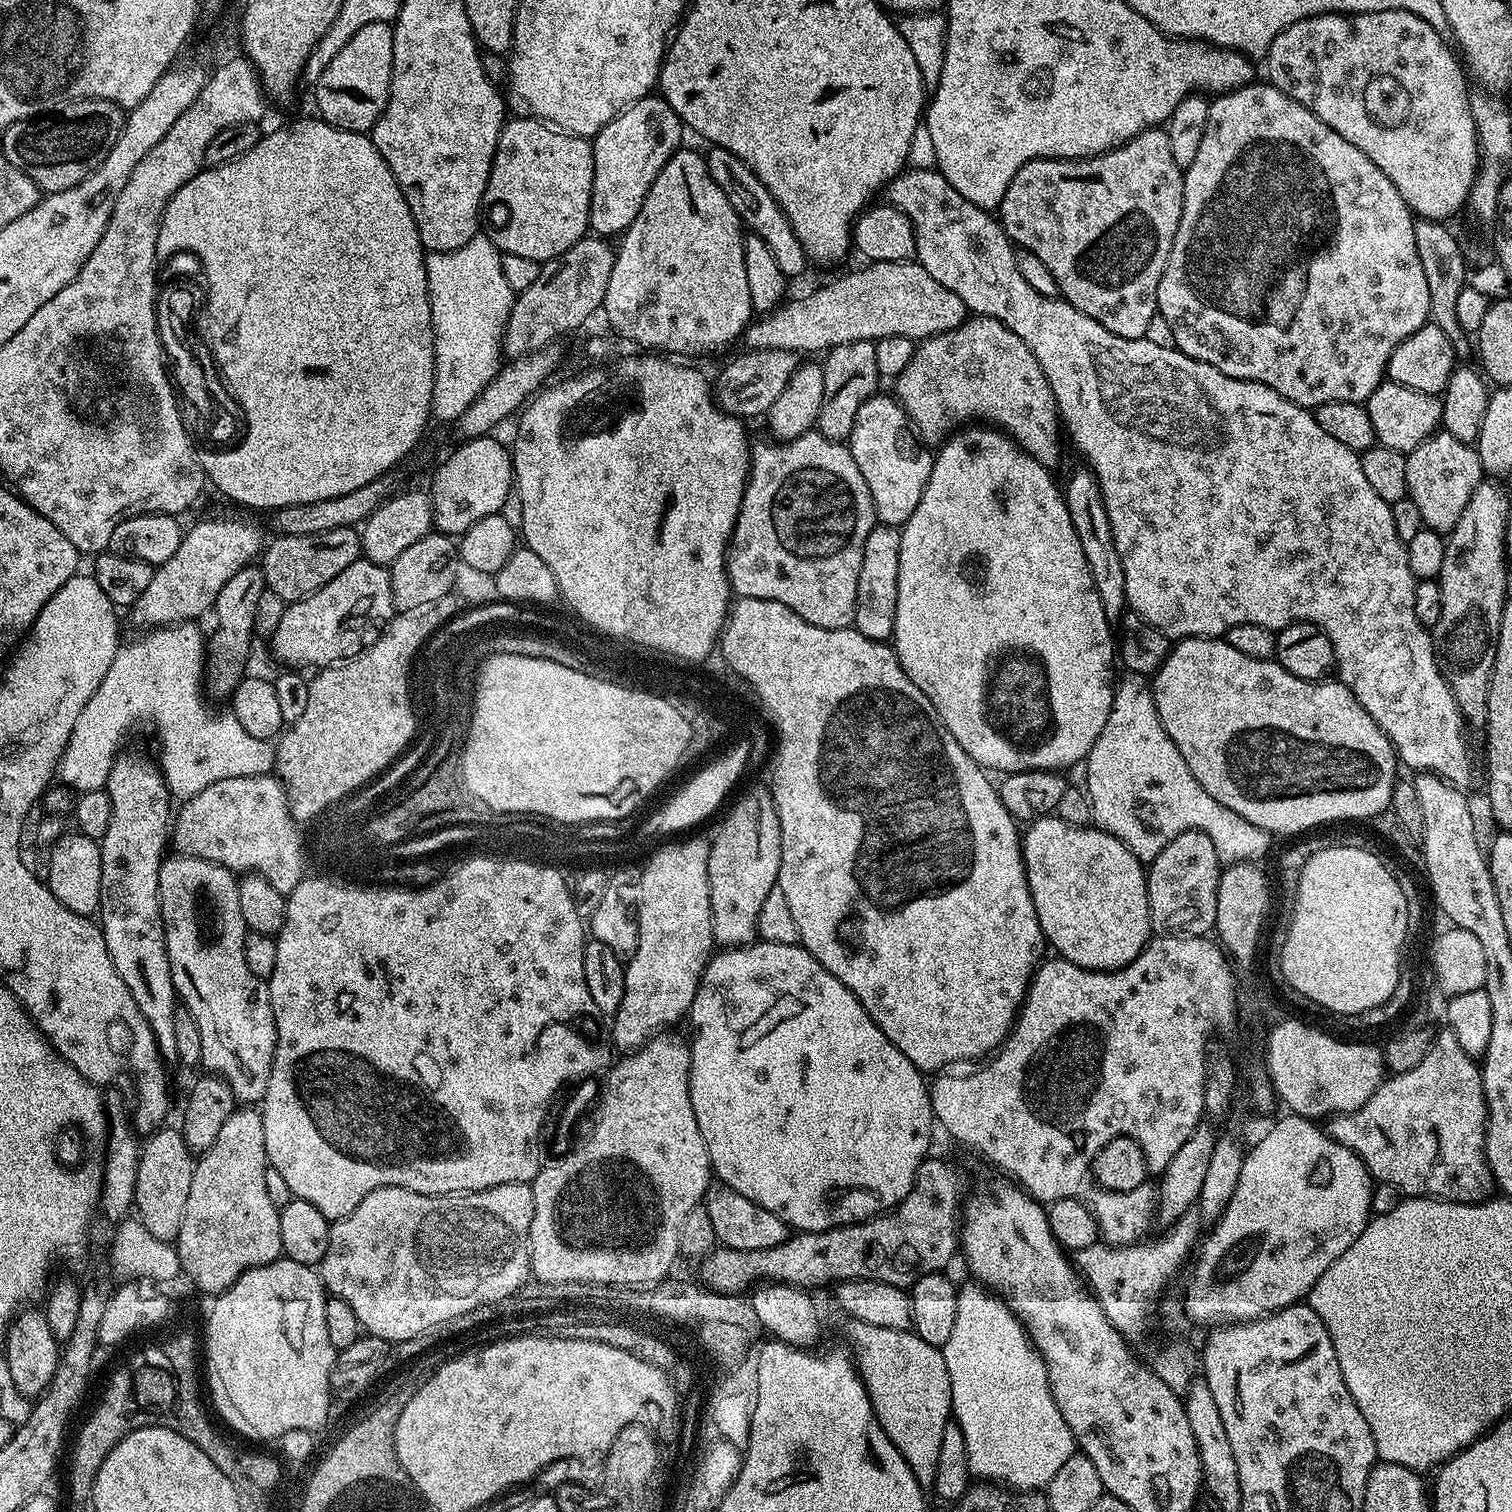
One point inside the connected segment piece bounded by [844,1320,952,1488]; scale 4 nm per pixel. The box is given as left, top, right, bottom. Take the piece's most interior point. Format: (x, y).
(908, 1384)

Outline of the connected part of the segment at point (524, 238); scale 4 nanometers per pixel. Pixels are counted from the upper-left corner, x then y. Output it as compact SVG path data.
M512 118L500 129L498 146L488 175L487 199L497 200L508 211L508 221L491 233L496 249L506 256L530 258L537 262L553 260L584 239L589 231L588 211L592 197L594 158L592 140L573 136L549 126L543 120Z

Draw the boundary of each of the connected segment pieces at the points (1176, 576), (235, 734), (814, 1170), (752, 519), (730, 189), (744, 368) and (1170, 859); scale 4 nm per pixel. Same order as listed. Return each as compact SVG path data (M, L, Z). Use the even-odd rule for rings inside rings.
M909 167L895 176L886 186L887 203L910 218L914 238L916 239L916 260L946 290L954 290L958 298L962 298L969 313L977 316L989 316L1002 322L1018 338L1030 346L1034 358L1038 358L1042 374L1046 374L1046 382L1050 382L1050 390L1056 399L1056 407L1060 409L1063 427L1072 435L1078 451L1084 455L1087 467L1095 476L1102 490L1102 502L1106 506L1106 514L1110 518L1110 530L1114 534L1114 546L1118 550L1118 558L1122 558L1122 570L1126 574L1127 607L1151 628L1157 628L1170 638L1187 638L1189 636L1223 637L1234 626L1253 624L1279 630L1291 624L1317 624L1323 628L1334 646L1336 655L1335 671L1339 679L1358 698L1360 705L1378 722L1378 726L1388 735L1388 741L1396 749L1401 765L1409 764L1420 774L1439 776L1441 780L1455 784L1457 788L1467 789L1472 780L1472 748L1468 745L1468 736L1464 733L1466 721L1460 713L1458 702L1440 673L1440 662L1436 659L1436 648L1432 645L1432 634L1429 629L1418 622L1418 614L1414 614L1414 598L1416 597L1416 575L1410 570L1408 550L1398 538L1398 530L1394 530L1394 514L1392 505L1387 504L1372 487L1366 474L1362 471L1360 453L1352 452L1350 446L1342 446L1331 434L1326 434L1322 426L1318 426L1315 415L1309 409L1298 406L1282 394L1278 394L1270 386L1259 384L1253 380L1230 378L1219 372L1214 366L1203 364L1200 360L1191 360L1185 352L1176 348L1154 346L1149 340L1127 340L1094 322L1086 314L1082 314L1073 304L1063 298L1043 296L1034 290L1034 286L1026 286L1026 278L1016 265L1017 249L1014 247L999 219L991 211L974 206L974 202L966 202L939 170L931 168Z
M192 622L182 624L166 624L163 628L149 628L141 631L141 636L136 636L132 641L121 643L114 654L114 662L110 662L110 670L106 670L106 678L102 678L102 682L98 686L98 690L94 690L94 694L90 694L90 702L86 702L86 706L82 706L82 714L78 714L78 722L74 722L74 730L70 730L70 742L66 742L66 750L62 754L62 758L56 764L56 776L59 783L71 788L76 794L83 794L88 791L98 791L103 789L108 782L108 775L112 769L112 764L116 757L121 755L124 739L135 730L140 728L156 728L156 740L160 743L160 760L158 759L158 767L164 774L164 780L168 783L169 793L173 797L177 796L177 801L183 802L188 800L194 794L198 794L202 790L206 790L206 786L214 786L214 782L222 782L222 778L242 778L243 776L266 776L275 769L276 766L276 749L271 743L262 738L253 738L251 734L246 734L246 730L242 730L238 718L234 718L234 714L230 710L224 712L215 712L212 708L204 705L206 701L205 693L202 691L202 681L206 676L206 636L196 629L197 625Z
M757 939L742 948L717 951L705 966L694 994L691 1020L690 1106L694 1106L694 1118L698 1118L698 1130L702 1134L702 1142L706 1142L706 1154L719 1183L738 1190L738 1194L742 1194L742 1198L750 1198L750 1202L758 1202L762 1210L778 1214L778 1218L796 1232L821 1232L869 1220L871 1216L883 1216L900 1204L906 1194L910 1194L918 1166L929 1155L934 1129L932 1094L929 1085L924 1085L925 1073L918 1071L914 1062L910 1062L910 1058L906 1058L906 1054L902 1054L902 1050L898 1050L898 1046L894 1046L894 1042L878 1030L856 995L842 986L842 982L826 971L803 946Z
M818 430L807 432L793 440L771 443L753 443L750 448L748 484L744 488L742 506L738 510L738 518L732 531L732 540L728 544L726 557L728 584L737 597L762 598L763 600L782 602L782 606L794 610L794 614L801 616L807 624L822 626L826 630L851 628L856 622L856 595L858 594L858 574L862 570L862 550L866 550L866 538L877 523L876 511L872 505L872 495L866 486L866 478L862 478L862 470L858 470L847 443L826 438Z
M715 146L709 147L707 150L709 152L706 152L706 159L710 178L714 178L714 182L718 182L718 186L722 190L722 194L726 194L726 198L730 198L730 206L738 214L741 225L751 235L762 238L762 242L766 242L766 246L770 246L770 254L774 254L774 258L778 262L778 270L782 270L784 276L795 278L795 276L802 275L804 267L809 267L810 261L804 252L802 242L794 234L786 214L780 208L780 203L773 198L770 190L766 190L766 186L762 186L762 182L754 174L754 170L750 170L750 166L746 166L746 162L742 162L742 158L738 158L738 154L730 154L730 150Z
M762 349L744 350L741 356L734 357L733 360L717 374L716 380L714 376L714 399L723 412L728 412L732 416L741 418L749 418L748 416L763 417L770 410L770 406L774 406L774 398L778 398L778 394L782 394L782 390L786 390L788 380L792 377L797 367L798 356L795 352Z
M1183 832L1174 838L1146 868L1148 878L1148 909L1152 927L1160 934L1178 936L1202 936L1211 933L1216 926L1216 907L1218 906L1218 882L1222 865L1214 850L1214 842L1205 832Z

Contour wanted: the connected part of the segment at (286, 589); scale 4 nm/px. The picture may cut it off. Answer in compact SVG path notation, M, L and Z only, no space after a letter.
M356 528L326 530L322 534L302 534L301 536L277 535L276 541L269 543L262 552L264 586L283 602L301 600L314 594L326 582L338 578L346 566L361 559L360 534Z

